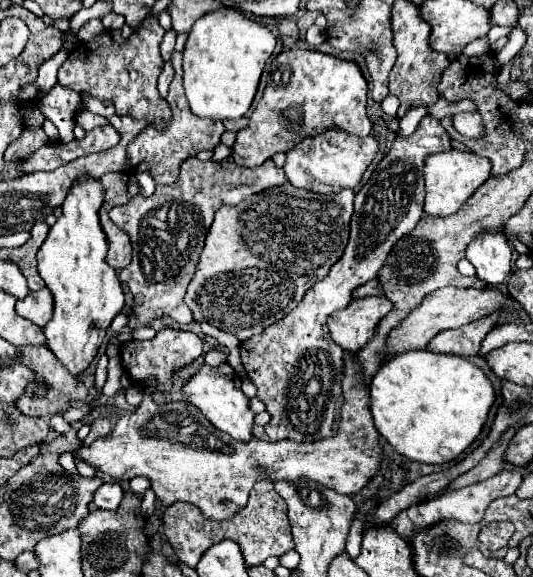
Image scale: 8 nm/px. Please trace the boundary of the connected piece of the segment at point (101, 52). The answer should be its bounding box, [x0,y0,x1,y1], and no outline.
[59,16,171,128]

